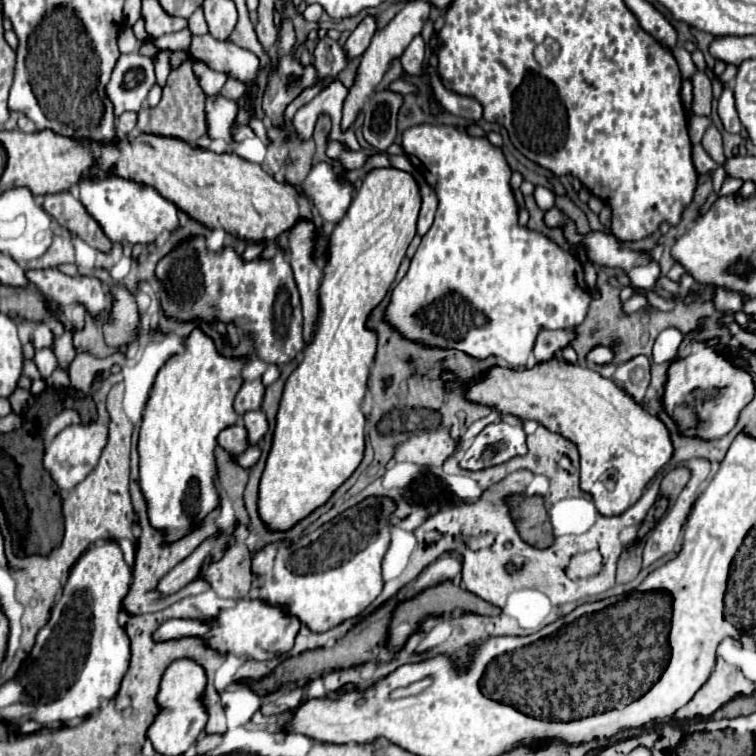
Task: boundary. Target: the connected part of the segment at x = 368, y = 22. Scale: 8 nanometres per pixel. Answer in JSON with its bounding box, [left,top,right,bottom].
[344,17,376,59]

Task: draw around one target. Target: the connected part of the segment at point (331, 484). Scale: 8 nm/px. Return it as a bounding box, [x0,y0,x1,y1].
[260,167,418,531]

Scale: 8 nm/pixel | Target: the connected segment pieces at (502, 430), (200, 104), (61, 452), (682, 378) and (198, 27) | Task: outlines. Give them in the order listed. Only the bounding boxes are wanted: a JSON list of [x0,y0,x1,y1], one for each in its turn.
[[460,421,526,471],[138,59,206,143],[44,423,106,489],[664,341,754,439],[188,8,208,35]]

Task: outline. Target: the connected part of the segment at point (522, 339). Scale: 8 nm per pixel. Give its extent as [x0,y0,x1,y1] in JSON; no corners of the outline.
[384,125,590,369]

